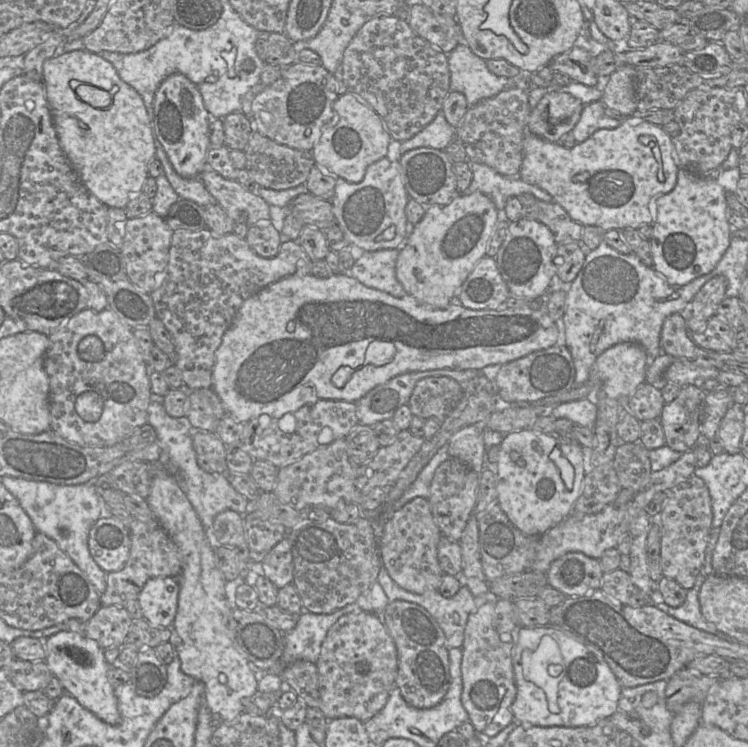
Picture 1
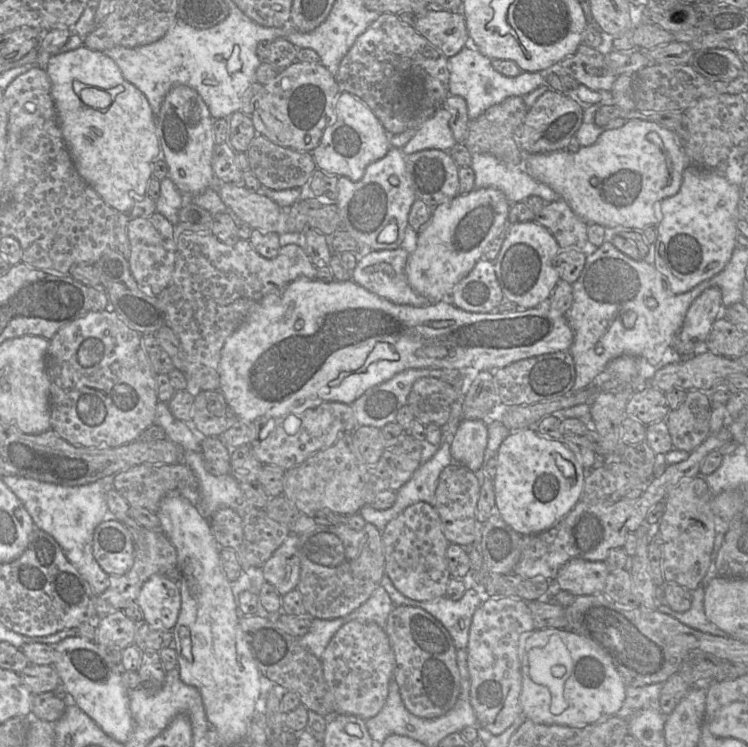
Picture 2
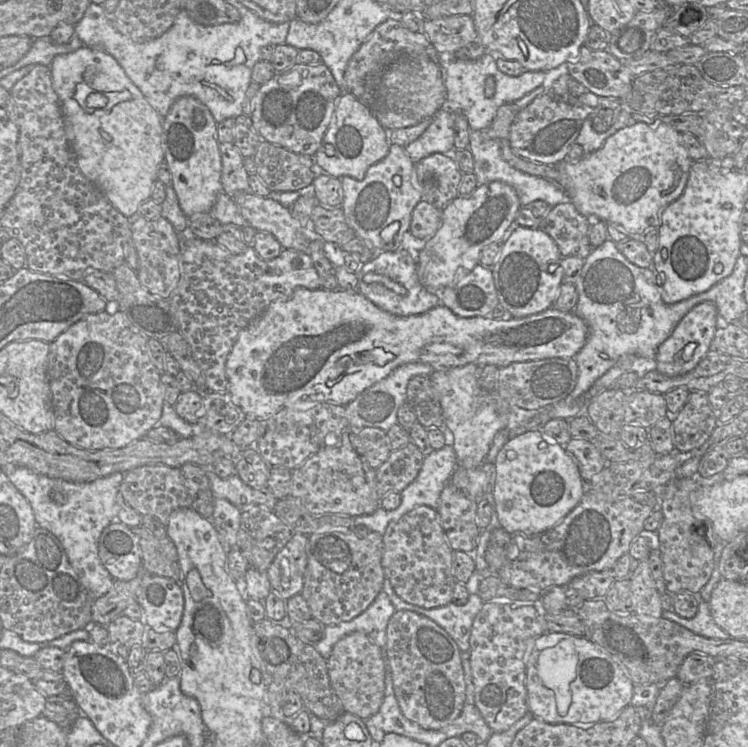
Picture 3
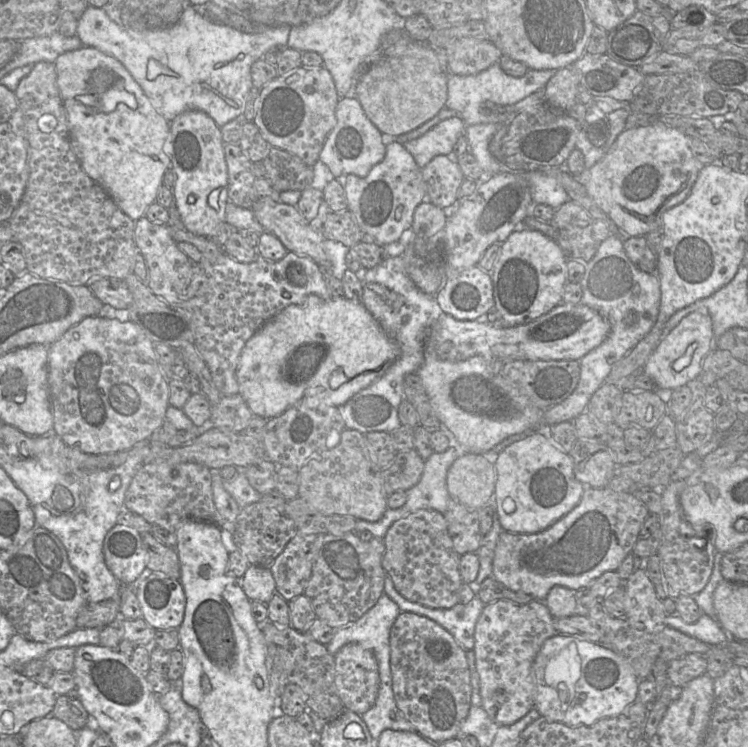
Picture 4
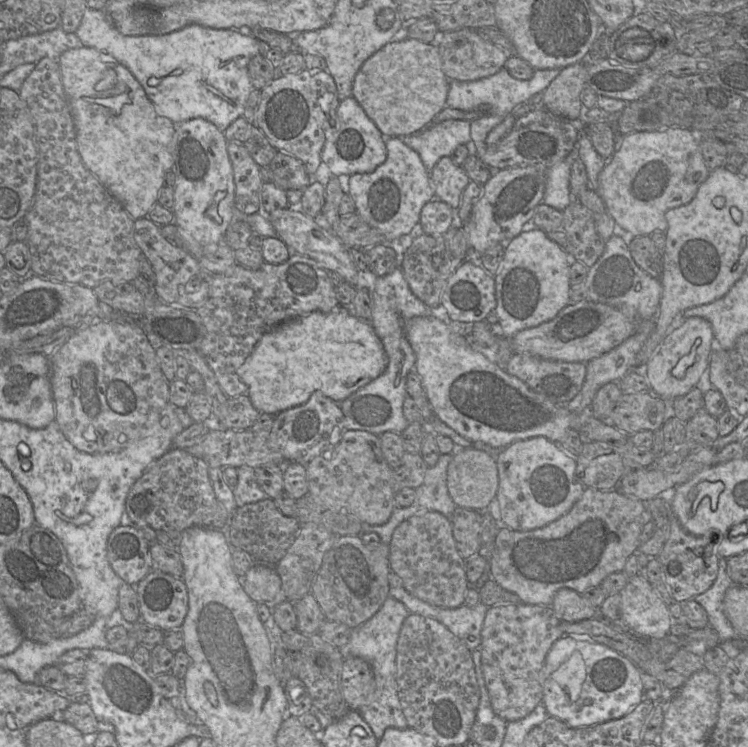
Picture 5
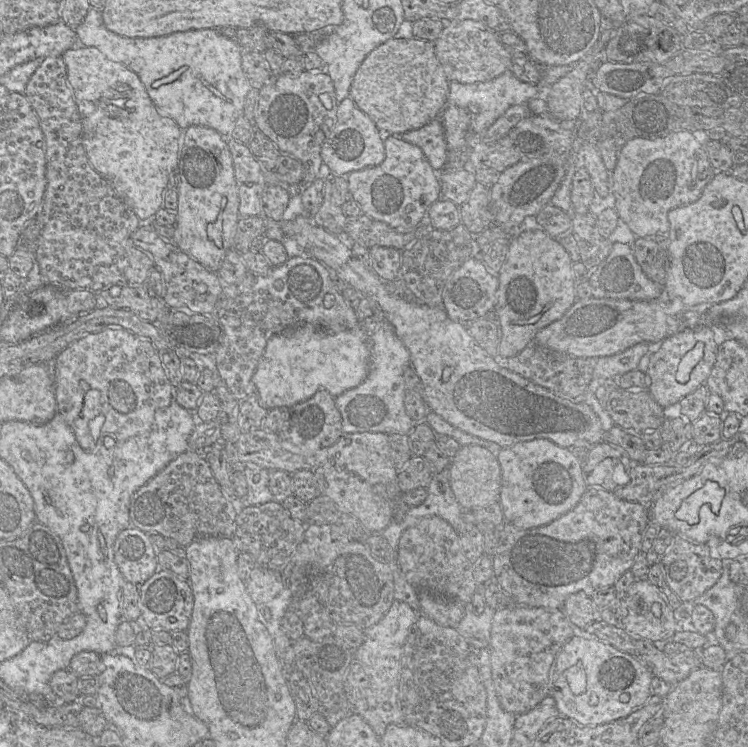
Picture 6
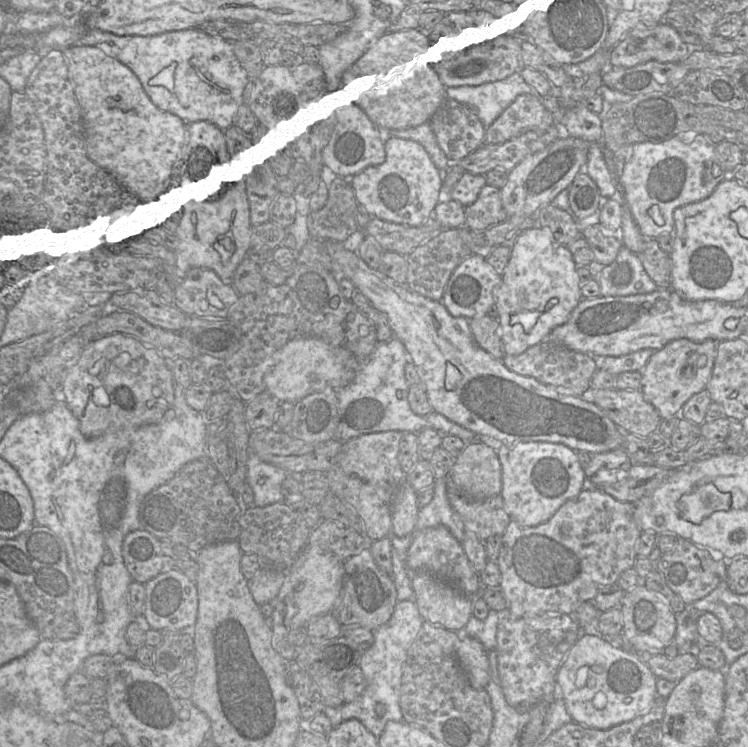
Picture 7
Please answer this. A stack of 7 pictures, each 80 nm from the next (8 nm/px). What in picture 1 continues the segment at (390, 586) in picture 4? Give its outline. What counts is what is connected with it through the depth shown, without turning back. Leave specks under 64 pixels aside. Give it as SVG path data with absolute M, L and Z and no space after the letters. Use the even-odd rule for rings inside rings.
M383 565L378 573L377 581L382 586L389 602L402 600L418 604L425 608L434 617L442 629L448 649L462 647L464 641L464 630L468 621L468 617L480 607L478 604L476 604L475 597L467 586L461 586L458 592L450 598L444 597L439 593L438 590L429 590L423 594L412 593L397 585L392 580L387 569Z

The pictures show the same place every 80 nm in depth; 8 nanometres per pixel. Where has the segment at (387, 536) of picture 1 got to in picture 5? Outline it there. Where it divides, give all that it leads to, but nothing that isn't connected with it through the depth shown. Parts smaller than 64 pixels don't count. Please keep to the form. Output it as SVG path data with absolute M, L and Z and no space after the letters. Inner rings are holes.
M432 511L413 515L394 530L389 544L389 565L402 580L404 588L414 597L436 607L457 608L464 605L470 586L465 560L459 554L450 519Z

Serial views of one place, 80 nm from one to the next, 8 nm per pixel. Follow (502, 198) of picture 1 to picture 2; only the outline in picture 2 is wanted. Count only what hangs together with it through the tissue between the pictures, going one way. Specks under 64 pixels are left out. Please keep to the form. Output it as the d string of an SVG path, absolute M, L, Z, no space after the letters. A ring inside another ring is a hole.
M472 153L471 168L475 174L474 189L498 189L510 203L523 202L530 196L538 196L546 202L560 199L556 192L535 180L521 165L507 165L493 155Z

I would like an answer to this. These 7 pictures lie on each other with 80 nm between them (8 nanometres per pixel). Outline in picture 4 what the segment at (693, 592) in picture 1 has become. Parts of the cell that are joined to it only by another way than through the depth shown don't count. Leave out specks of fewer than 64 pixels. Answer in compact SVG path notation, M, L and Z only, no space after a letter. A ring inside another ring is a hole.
M705 613L695 623L690 624L684 622L677 614L667 615L665 625L710 645L721 645L731 638L717 620Z

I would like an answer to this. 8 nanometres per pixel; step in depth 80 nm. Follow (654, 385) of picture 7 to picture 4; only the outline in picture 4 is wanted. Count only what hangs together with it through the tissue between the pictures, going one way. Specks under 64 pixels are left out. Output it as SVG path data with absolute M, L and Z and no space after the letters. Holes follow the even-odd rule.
M700 308L685 316L674 329L661 338L641 371L654 380L658 389L675 390L698 377L704 358L714 348L717 347L712 319L706 308Z

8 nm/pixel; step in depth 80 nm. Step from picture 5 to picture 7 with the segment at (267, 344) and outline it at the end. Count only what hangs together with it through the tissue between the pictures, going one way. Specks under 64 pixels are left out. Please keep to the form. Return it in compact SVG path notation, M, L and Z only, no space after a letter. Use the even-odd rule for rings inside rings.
M300 336L288 341L273 355L273 365L263 378L264 391L281 402L297 403L326 387L339 390L356 376L359 362L346 348L337 348L318 337Z

